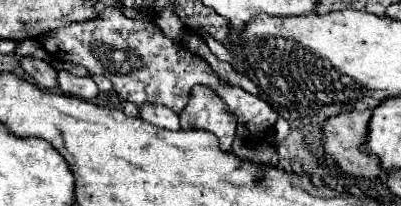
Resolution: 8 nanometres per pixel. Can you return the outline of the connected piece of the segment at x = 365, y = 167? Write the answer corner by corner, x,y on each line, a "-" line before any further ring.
351,111
329,117
323,123
323,149
345,173
361,177
379,177
381,173
377,157
359,151
369,119
371,111

